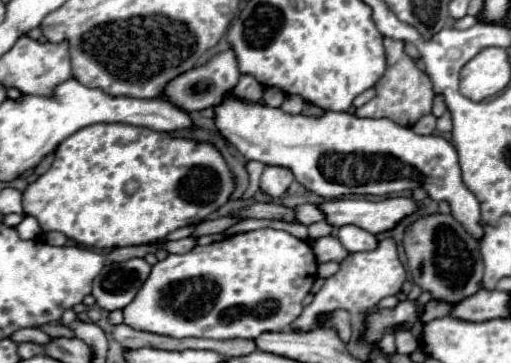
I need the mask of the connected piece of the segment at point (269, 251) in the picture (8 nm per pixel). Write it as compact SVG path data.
M258 229L258 231L248 231L248 233L240 233L240 235L232 235L226 237L218 243L210 243L206 247L194 247L192 251L184 253L184 255L168 255L164 261L158 261L148 277L148 281L144 283L144 287L138 291L138 295L134 297L134 301L130 305L126 305L124 311L124 323L130 325L136 331L148 331L148 333L158 333L158 335L168 335L168 337L208 337L208 339L254 339L264 331L284 331L290 327L290 323L302 313L302 299L310 293L310 287L316 279L316 257L310 249L310 245L302 239L296 239L294 235L286 233L286 231L278 231L278 229Z

